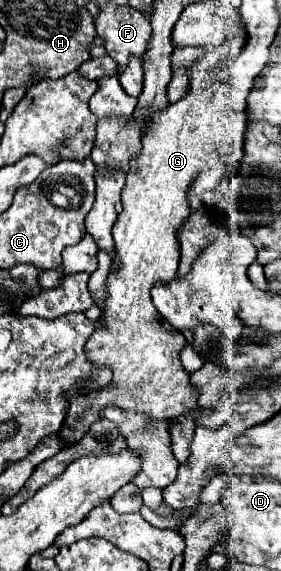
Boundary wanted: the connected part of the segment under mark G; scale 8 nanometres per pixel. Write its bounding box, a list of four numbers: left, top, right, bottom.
[60,56,248,446]

